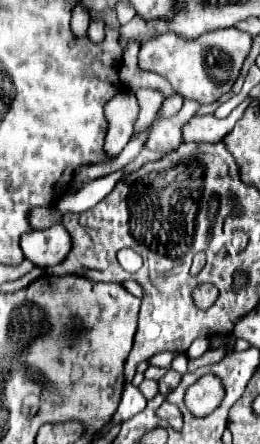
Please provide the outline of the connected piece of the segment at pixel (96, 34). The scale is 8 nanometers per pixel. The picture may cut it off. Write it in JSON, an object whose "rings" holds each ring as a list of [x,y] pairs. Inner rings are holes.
{"rings":[[[91,19],[89,29],[87,29],[87,37],[93,41],[101,41],[103,39],[103,27],[105,27],[105,23],[101,19]]]}

